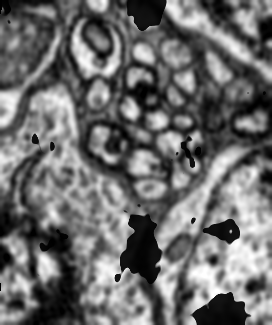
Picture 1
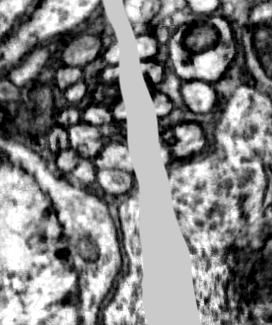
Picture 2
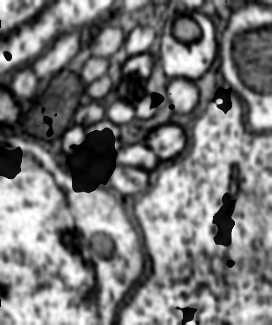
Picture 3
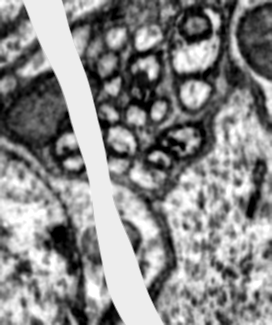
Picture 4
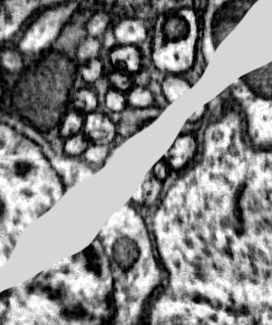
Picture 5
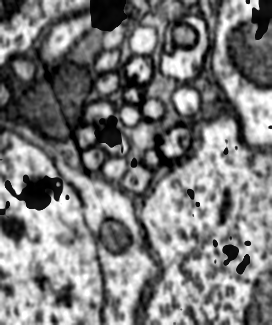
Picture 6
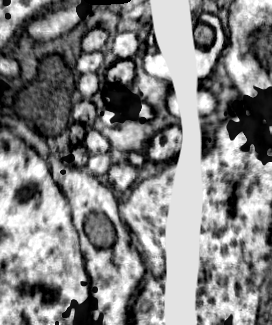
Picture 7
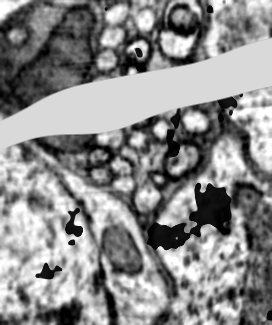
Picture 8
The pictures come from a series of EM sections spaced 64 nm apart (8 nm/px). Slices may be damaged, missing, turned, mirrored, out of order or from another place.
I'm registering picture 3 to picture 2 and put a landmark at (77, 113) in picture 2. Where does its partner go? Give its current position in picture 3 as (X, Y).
(97, 111)

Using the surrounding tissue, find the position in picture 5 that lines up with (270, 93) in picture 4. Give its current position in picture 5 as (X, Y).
(259, 111)

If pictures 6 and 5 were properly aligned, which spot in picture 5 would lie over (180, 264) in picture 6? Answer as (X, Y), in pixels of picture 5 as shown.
(192, 277)

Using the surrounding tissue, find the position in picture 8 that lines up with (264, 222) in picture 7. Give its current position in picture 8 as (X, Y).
(257, 238)

